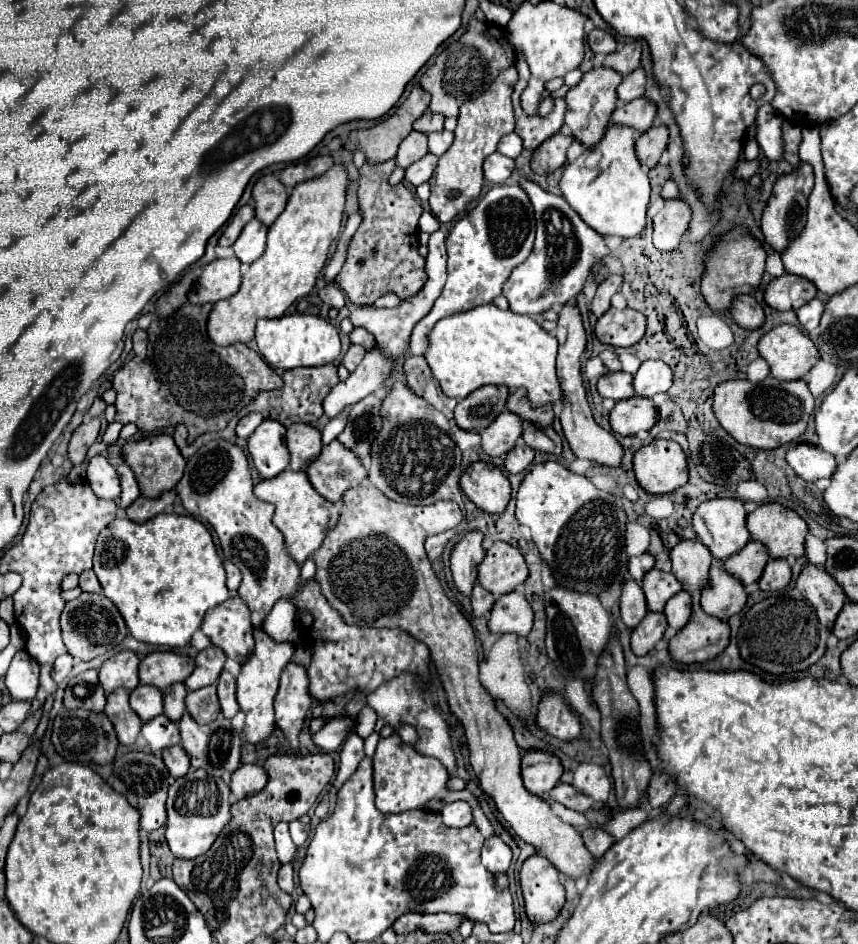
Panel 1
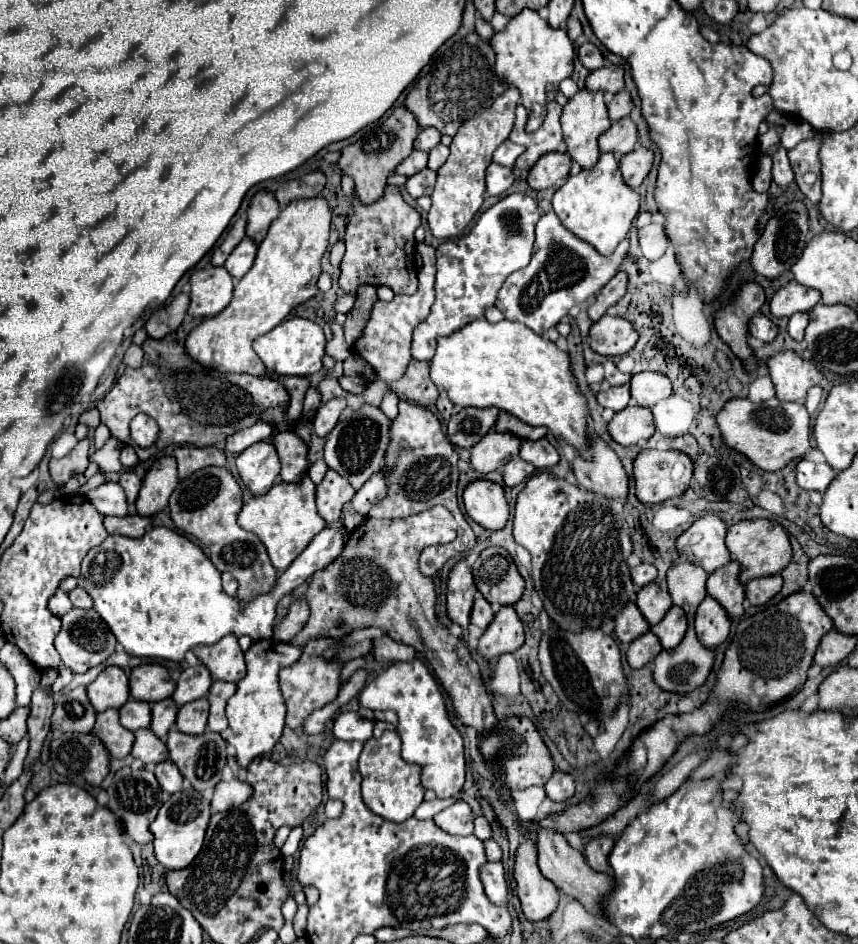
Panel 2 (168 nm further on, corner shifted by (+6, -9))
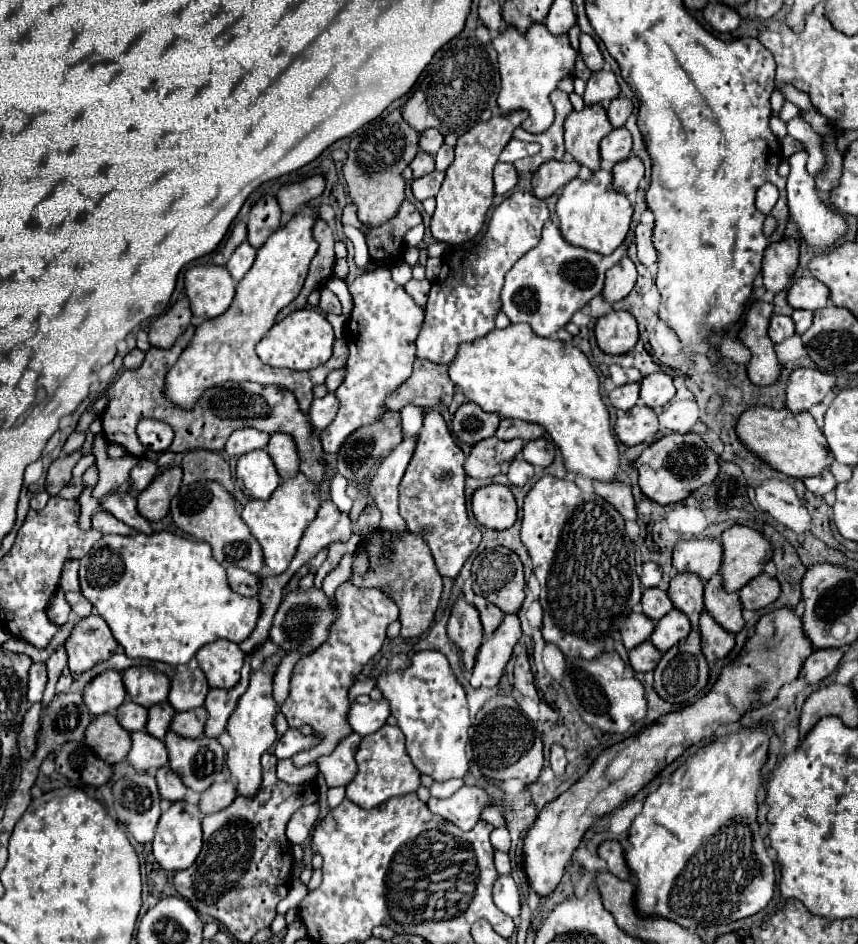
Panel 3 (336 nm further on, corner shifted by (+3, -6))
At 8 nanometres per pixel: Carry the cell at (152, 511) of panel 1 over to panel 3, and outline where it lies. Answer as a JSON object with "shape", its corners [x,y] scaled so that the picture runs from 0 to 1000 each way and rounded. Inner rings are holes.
{"shape":[[[113,541],[108,543],[106,550],[106,558],[113,560],[115,565],[125,567],[125,565],[136,565],[136,567],[155,567],[157,563],[153,558],[146,558],[146,554],[141,554],[139,550],[134,550],[132,546],[127,546],[127,541]]]}

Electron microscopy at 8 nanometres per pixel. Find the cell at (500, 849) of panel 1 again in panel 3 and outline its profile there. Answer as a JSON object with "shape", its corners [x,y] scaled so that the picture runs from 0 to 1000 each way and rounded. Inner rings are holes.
{"shape":[[[582,929],[575,940],[575,954],[577,959],[591,967],[593,971],[603,974],[607,969],[607,950],[603,946],[603,938],[596,929]]]}

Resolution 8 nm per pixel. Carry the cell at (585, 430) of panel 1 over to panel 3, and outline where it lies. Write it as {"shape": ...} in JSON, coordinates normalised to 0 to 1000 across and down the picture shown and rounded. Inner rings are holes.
{"shape":[[[726,510],[691,512],[691,516],[693,516],[693,522],[698,526],[703,526],[707,533],[712,533],[726,546],[726,550],[735,550],[735,552],[742,550],[740,531],[738,531],[738,524],[735,524],[735,516],[731,512],[726,512]]]}

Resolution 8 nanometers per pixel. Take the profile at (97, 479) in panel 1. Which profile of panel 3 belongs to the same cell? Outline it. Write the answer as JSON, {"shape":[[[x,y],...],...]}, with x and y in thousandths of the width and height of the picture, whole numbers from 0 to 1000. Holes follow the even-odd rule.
{"shape":[[[132,520],[129,524],[125,524],[118,531],[118,537],[122,537],[127,543],[132,543],[136,550],[141,550],[146,556],[155,558],[157,563],[164,563],[169,567],[178,565],[176,554],[167,546],[162,546],[160,531],[155,524],[143,522],[143,520]]]}

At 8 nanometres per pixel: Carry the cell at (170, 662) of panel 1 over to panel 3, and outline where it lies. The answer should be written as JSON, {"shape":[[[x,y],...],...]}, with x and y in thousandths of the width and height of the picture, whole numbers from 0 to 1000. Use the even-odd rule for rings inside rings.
{"shape":[[[153,707],[143,711],[143,726],[153,743],[164,749],[192,745],[197,736],[197,719],[178,707]]]}

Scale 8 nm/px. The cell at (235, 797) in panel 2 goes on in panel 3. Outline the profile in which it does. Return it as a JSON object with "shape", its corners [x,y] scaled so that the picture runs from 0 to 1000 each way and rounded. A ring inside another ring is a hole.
{"shape":[[[269,827],[248,829],[244,836],[239,836],[234,840],[232,857],[237,863],[246,863],[246,861],[262,857],[267,851],[272,851],[272,846],[274,846],[274,842],[272,842],[272,829]]]}

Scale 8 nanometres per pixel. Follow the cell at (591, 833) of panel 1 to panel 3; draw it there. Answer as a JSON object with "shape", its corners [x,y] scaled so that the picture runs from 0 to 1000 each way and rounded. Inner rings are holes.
{"shape":[[[705,891],[698,897],[698,908],[703,912],[707,912],[707,918],[710,918],[710,923],[717,929],[721,929],[721,931],[738,931],[738,925],[735,925],[735,921],[728,914],[728,899],[724,897],[721,891]]]}

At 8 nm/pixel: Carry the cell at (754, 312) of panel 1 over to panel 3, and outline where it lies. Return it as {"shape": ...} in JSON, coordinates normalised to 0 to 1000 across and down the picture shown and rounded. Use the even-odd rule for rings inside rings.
{"shape":[[[901,334],[899,344],[896,344],[896,357],[901,359],[901,363],[910,363],[917,357],[927,355],[927,342],[922,336],[917,334]]]}

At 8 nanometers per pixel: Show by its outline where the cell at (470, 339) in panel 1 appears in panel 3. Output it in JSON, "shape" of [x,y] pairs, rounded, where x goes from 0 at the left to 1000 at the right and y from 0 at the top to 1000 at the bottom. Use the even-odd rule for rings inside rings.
{"shape":[[[612,342],[593,344],[591,349],[575,349],[570,355],[556,359],[556,363],[542,363],[542,368],[537,368],[533,380],[523,387],[523,399],[542,416],[542,421],[563,431],[563,435],[635,452],[652,474],[661,499],[689,510],[724,507],[721,476],[712,459],[710,435],[700,423],[698,399],[682,374],[670,365],[659,361],[652,363],[647,357],[621,355],[619,346]]]}

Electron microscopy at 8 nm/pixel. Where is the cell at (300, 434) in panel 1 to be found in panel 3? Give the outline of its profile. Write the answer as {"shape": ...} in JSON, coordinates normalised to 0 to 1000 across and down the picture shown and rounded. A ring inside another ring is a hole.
{"shape":[[[318,459],[311,471],[311,480],[316,482],[323,501],[330,510],[344,505],[348,501],[348,482],[341,465],[332,459]]]}

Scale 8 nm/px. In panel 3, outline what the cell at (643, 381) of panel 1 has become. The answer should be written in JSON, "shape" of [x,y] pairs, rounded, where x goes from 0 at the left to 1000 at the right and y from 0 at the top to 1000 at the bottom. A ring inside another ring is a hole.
{"shape":[[[759,395],[747,404],[747,423],[754,431],[773,431],[787,418],[787,408],[777,395]]]}

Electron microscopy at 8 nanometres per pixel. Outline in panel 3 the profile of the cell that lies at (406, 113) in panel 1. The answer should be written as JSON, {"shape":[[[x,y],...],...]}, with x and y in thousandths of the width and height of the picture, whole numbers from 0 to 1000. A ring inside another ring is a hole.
{"shape":[[[463,115],[449,124],[435,126],[414,141],[407,154],[404,171],[400,173],[400,188],[423,238],[435,243],[463,228],[467,215],[472,213],[472,190],[467,183],[481,171],[486,160],[488,141],[472,130],[467,118]]]}

